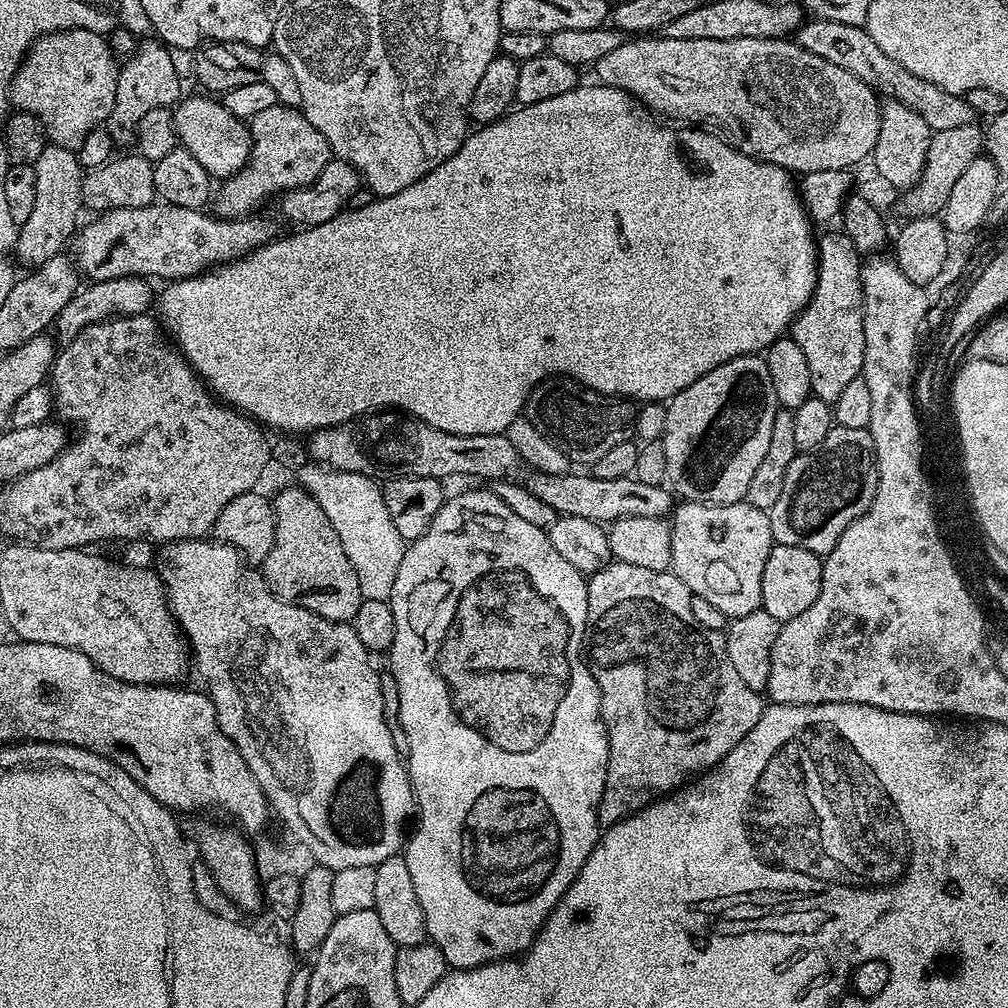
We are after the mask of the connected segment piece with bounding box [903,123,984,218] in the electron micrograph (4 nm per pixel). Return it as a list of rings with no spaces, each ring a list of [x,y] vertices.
[[[979,123],[970,126],[958,126],[954,130],[933,132],[928,161],[922,170],[918,183],[912,185],[903,193],[904,216],[934,216],[939,217],[946,206],[946,198],[950,198],[950,190],[958,177],[966,171],[966,166],[974,162],[984,152],[984,132]]]

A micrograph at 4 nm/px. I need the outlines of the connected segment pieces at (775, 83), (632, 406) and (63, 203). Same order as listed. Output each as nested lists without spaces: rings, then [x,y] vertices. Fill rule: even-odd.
[[[644,34],[639,38],[625,39],[624,43],[618,46],[618,50],[598,58],[598,62],[594,65],[594,72],[596,72],[595,79],[599,83],[628,92],[657,117],[669,116],[672,119],[669,121],[672,122],[683,122],[688,126],[707,126],[709,129],[719,130],[739,152],[745,152],[747,156],[767,164],[777,164],[779,168],[785,168],[787,172],[793,174],[814,170],[855,169],[855,164],[860,164],[863,160],[865,163],[871,157],[874,146],[878,142],[882,102],[877,92],[869,84],[862,82],[862,78],[854,78],[854,74],[842,70],[842,66],[834,66],[834,62],[826,62],[826,58],[818,58],[818,54],[810,54],[810,50],[802,50],[802,46],[798,46],[792,38],[779,40],[774,38],[670,38],[663,34]]]
[[[549,378],[536,384],[524,404],[523,415],[546,437],[566,446],[571,463],[590,466],[594,458],[606,454],[610,446],[629,439],[636,424],[637,405],[627,398],[610,398],[575,382]],[[564,383],[564,384],[559,384]]]
[[[49,142],[34,165],[34,178],[38,181],[38,194],[34,197],[34,211],[16,233],[14,256],[27,266],[45,264],[50,258],[61,255],[77,231],[76,219],[82,213],[82,182],[85,169],[80,166],[79,155],[66,146]]]

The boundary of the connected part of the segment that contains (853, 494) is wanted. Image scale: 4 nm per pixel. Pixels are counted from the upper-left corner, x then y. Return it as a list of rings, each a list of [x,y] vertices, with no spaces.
[[[833,426],[830,434],[822,438],[822,442],[814,451],[800,452],[794,458],[794,462],[790,462],[790,470],[786,470],[786,483],[782,486],[782,494],[768,512],[773,541],[786,546],[802,546],[802,550],[810,550],[821,558],[827,556],[830,550],[834,550],[838,538],[842,538],[842,530],[846,530],[850,522],[854,522],[863,512],[867,512],[868,507],[874,502],[879,481],[876,447],[871,432],[866,428],[850,430]]]

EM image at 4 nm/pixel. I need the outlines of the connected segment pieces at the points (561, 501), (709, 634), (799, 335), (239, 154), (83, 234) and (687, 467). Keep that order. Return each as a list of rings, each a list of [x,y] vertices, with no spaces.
[[[528,470],[522,477],[522,483],[530,494],[542,498],[546,506],[550,506],[561,516],[586,518],[601,526],[611,525],[620,518],[658,518],[671,517],[674,511],[673,493],[664,484],[650,486],[650,482],[642,482],[635,475],[626,478],[594,478],[591,474],[579,476],[579,471],[571,470],[555,476],[538,471]]]
[[[616,560],[591,573],[586,583],[588,586],[588,617],[584,627],[586,663],[598,682],[600,713],[604,719],[604,728],[608,731],[608,773],[602,798],[598,802],[598,818],[601,825],[611,826],[617,824],[619,820],[625,820],[627,816],[633,816],[652,801],[675,792],[685,782],[707,772],[722,758],[726,758],[726,754],[730,754],[730,750],[734,750],[734,746],[738,746],[738,742],[742,742],[742,738],[746,738],[746,734],[750,734],[750,730],[758,726],[766,707],[766,700],[761,693],[750,690],[750,686],[746,686],[746,682],[742,682],[742,677],[734,671],[734,666],[730,663],[730,654],[726,654],[724,632],[706,630],[706,626],[698,626],[698,621],[694,618],[694,610],[690,610],[692,591],[676,577],[675,572],[645,570],[643,566],[630,566],[624,560]]]
[[[836,230],[819,237],[816,258],[816,285],[812,297],[792,321],[790,335],[806,357],[812,395],[832,405],[842,394],[842,389],[864,371],[866,330],[860,277],[862,254],[843,230]]]
[[[208,94],[199,95],[185,95],[175,105],[176,135],[182,147],[194,154],[194,158],[198,158],[202,166],[206,166],[213,178],[223,182],[238,170],[242,170],[242,166],[246,166],[252,149],[252,134],[249,125],[230,114],[230,110],[226,110],[226,106],[219,99]]]
[[[154,202],[150,206],[141,208],[119,208],[109,212],[101,212],[88,225],[81,227],[75,233],[74,243],[71,245],[71,255],[77,269],[89,281],[109,280],[123,276],[142,276],[153,278],[157,276],[163,282],[185,280],[191,276],[199,276],[202,272],[228,264],[232,260],[239,260],[247,252],[261,248],[277,239],[276,224],[272,220],[256,220],[257,218],[221,218],[219,215],[207,216],[207,211],[174,206],[163,202]]]
[[[753,354],[750,356],[735,356],[733,360],[728,360],[722,366],[710,370],[702,378],[698,378],[686,390],[679,392],[667,401],[668,413],[664,416],[664,436],[662,443],[666,454],[666,470],[668,471],[667,483],[671,485],[677,493],[681,492],[683,499],[697,504],[739,504],[744,500],[746,486],[750,486],[752,476],[758,471],[758,466],[762,463],[762,458],[766,450],[770,447],[770,430],[774,423],[774,414],[777,410],[776,395],[774,394],[774,382],[770,382],[770,370],[766,366],[763,355]]]

